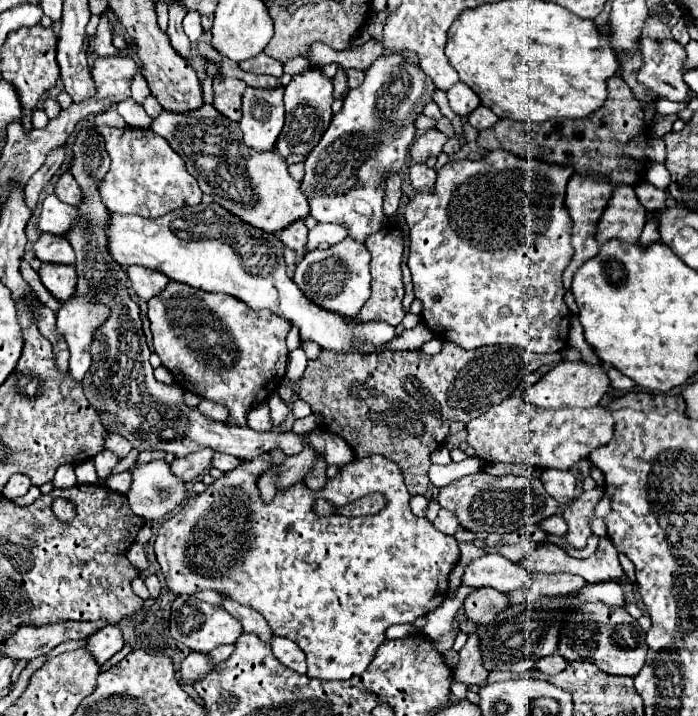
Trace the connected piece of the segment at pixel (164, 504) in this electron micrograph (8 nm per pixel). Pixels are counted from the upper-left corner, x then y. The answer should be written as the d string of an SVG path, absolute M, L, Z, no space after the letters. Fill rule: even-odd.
M155 460L143 466L143 504L131 504L131 510L145 520L157 520L181 506L185 494L185 482L177 482L163 460Z

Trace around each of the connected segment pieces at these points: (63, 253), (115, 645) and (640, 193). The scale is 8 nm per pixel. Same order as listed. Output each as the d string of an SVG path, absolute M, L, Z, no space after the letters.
M41 234L35 242L35 256L41 262L53 262L53 264L75 264L75 252L73 246L65 236L55 234Z
M107 624L105 628L101 628L99 632L95 632L89 642L87 642L87 650L97 658L99 664L103 664L105 660L109 660L113 654L117 654L123 648L123 634L119 630L119 626L115 624Z
M647 180L645 182L639 182L635 186L635 194L639 198L639 202L645 206L647 212L655 212L655 210L661 210L665 206L665 200L667 200L667 192L663 190L657 190L653 184L649 184Z

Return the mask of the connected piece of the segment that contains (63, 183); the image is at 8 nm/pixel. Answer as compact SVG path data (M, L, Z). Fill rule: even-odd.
M63 172L63 174L61 174L59 182L55 184L55 194L59 196L61 202L71 204L71 206L77 206L77 202L79 202L81 196L83 196L83 194L81 194L81 188L79 188L79 184L75 182L75 178L73 178L71 172Z

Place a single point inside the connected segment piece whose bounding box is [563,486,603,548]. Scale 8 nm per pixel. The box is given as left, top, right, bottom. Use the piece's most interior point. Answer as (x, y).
(577, 515)

